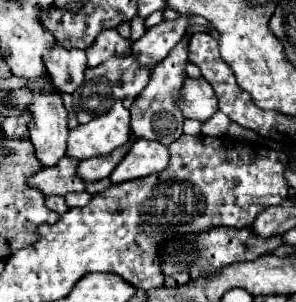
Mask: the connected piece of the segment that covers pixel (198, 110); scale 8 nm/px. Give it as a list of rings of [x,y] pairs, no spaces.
[[[187,77],[185,85],[183,85],[179,109],[183,111],[183,115],[187,119],[197,119],[203,123],[219,111],[219,105],[217,105],[217,99],[215,99],[211,85],[205,79],[195,81],[195,79]]]

